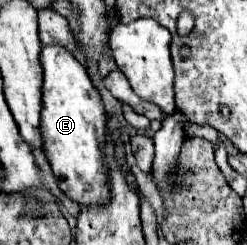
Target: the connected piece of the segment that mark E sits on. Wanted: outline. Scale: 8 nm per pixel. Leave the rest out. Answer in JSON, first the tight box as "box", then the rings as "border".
{"box":[42,45,106,203],"border":[[[42,45],[42,143],[58,187],[76,203],[106,199],[106,167],[102,167],[102,139],[106,139],[106,111],[100,93],[90,83],[86,67],[62,45]]]}

